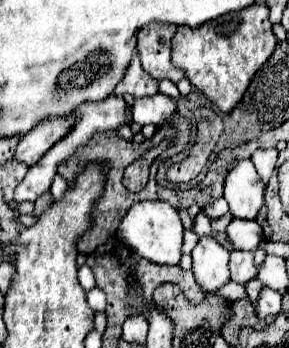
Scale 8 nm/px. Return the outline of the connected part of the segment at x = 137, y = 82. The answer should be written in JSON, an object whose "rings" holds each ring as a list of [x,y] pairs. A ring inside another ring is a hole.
{"rings":[[[134,55],[132,63],[126,69],[124,79],[120,81],[120,85],[116,85],[114,94],[123,96],[124,93],[130,93],[134,99],[142,99],[142,97],[150,97],[158,93],[158,81],[152,79],[140,65],[140,57]]]}

